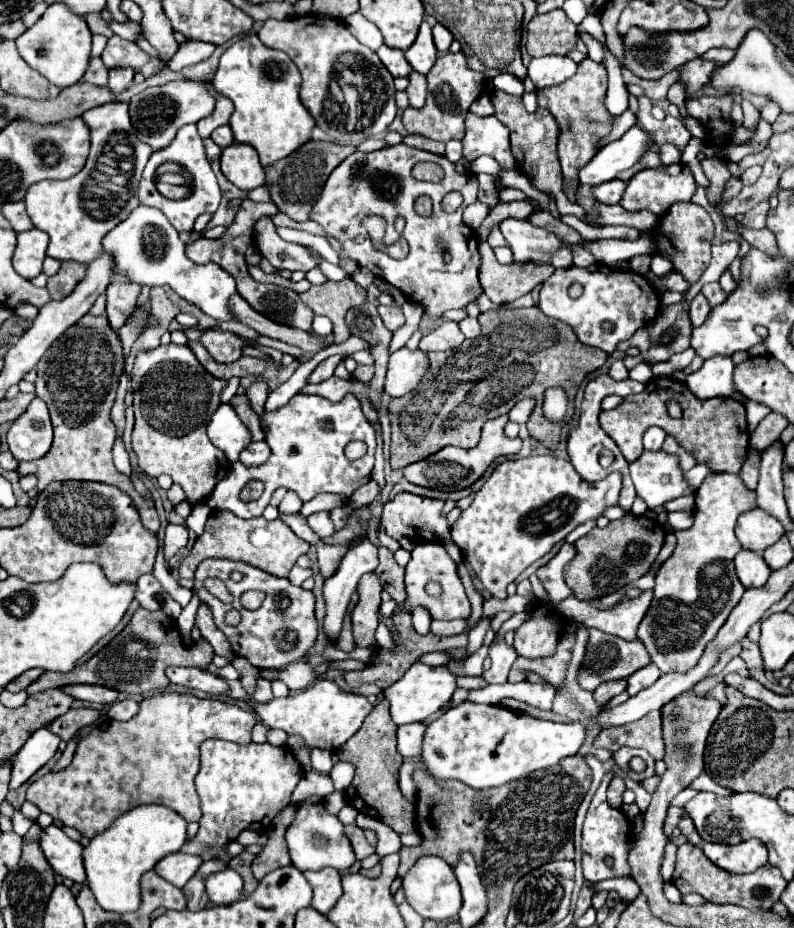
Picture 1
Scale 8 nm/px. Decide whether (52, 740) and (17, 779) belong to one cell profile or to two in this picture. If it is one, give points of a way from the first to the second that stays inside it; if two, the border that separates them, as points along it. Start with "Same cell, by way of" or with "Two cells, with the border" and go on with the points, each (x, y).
Same cell, by way of (19, 777)

